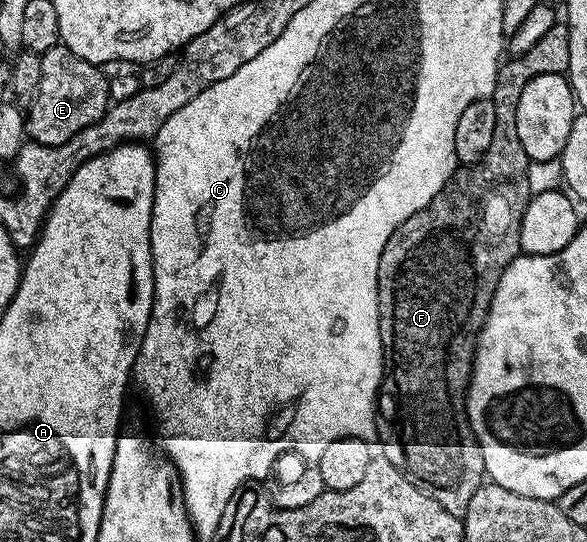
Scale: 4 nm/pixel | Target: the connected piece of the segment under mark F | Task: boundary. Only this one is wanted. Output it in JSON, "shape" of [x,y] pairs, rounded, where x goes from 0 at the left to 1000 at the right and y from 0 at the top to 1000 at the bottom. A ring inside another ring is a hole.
{"shape":[[[947,44],[942,52],[935,52],[935,59],[928,59],[928,66],[922,66],[922,74],[915,74],[915,81],[908,81],[908,89],[901,89],[901,96],[865,105],[852,120],[850,138],[835,177],[836,190],[843,194],[847,207],[847,236],[840,236],[840,258],[833,264],[833,275],[826,279],[826,288],[802,306],[784,304],[770,328],[751,347],[751,354],[744,354],[744,362],[738,362],[738,369],[731,369],[731,376],[724,384],[717,384],[717,391],[697,399],[697,406],[690,406],[690,413],[683,413],[673,423],[670,435],[663,435],[663,443],[649,465],[649,480],[642,494],[646,603],[649,605],[649,635],[652,637],[652,703],[646,707],[639,760],[642,815],[652,821],[651,843],[659,845],[663,856],[670,856],[670,863],[676,863],[690,878],[690,886],[697,886],[697,893],[704,893],[704,900],[717,900],[717,908],[724,908],[724,915],[738,915],[738,923],[744,923],[744,930],[751,930],[751,937],[758,937],[758,945],[772,945],[772,952],[780,956],[787,956],[794,948],[799,923],[806,923],[806,908],[813,908],[813,900],[826,887],[819,827],[813,819],[802,786],[796,780],[796,707],[802,703],[802,675],[809,670],[809,633],[816,629],[816,614],[823,611],[836,555],[847,539],[847,524],[853,517],[853,502],[860,502],[860,494],[867,494],[872,480],[882,476],[888,467],[884,459],[888,406],[894,399],[894,384],[906,362],[901,347],[901,310],[906,297],[898,290],[894,273],[888,273],[888,266],[881,258],[881,192],[888,192],[888,170],[894,162],[894,155],[901,155],[901,148],[915,148],[915,140],[935,140],[937,137],[964,138],[968,125],[969,59],[964,46],[959,44]]]}

